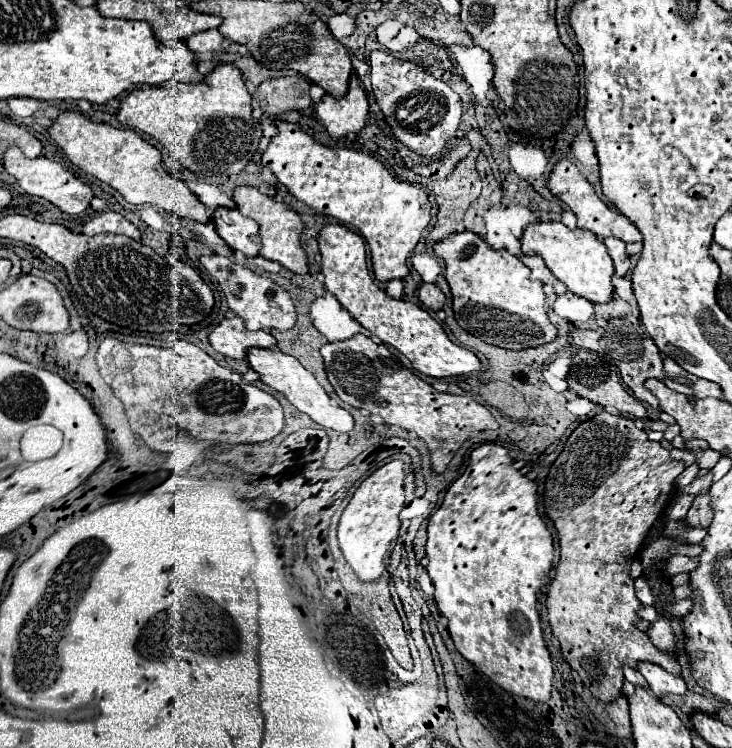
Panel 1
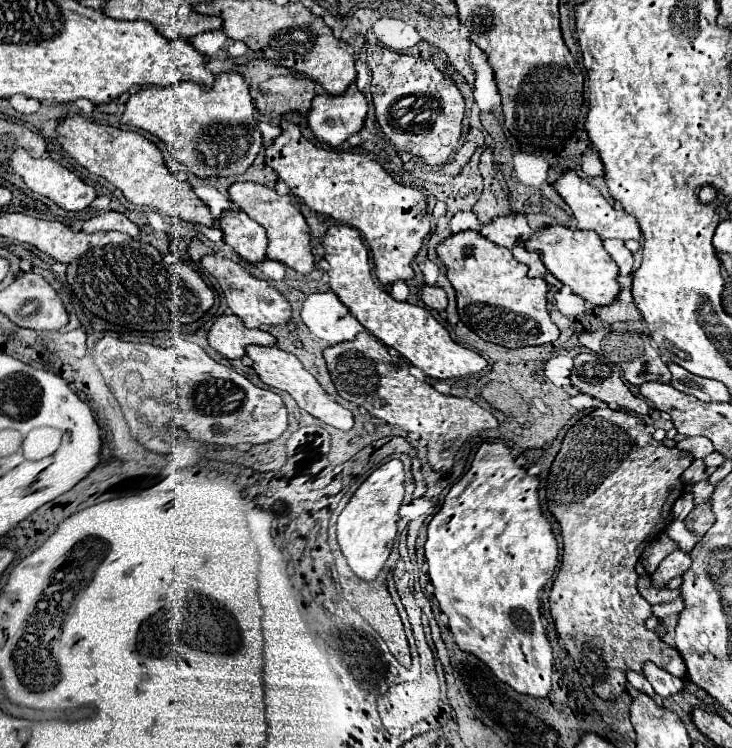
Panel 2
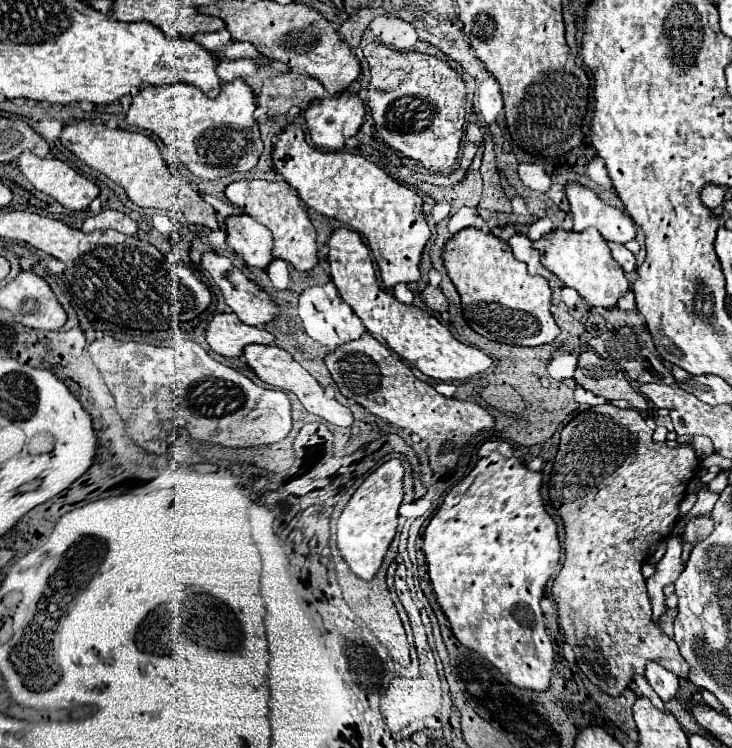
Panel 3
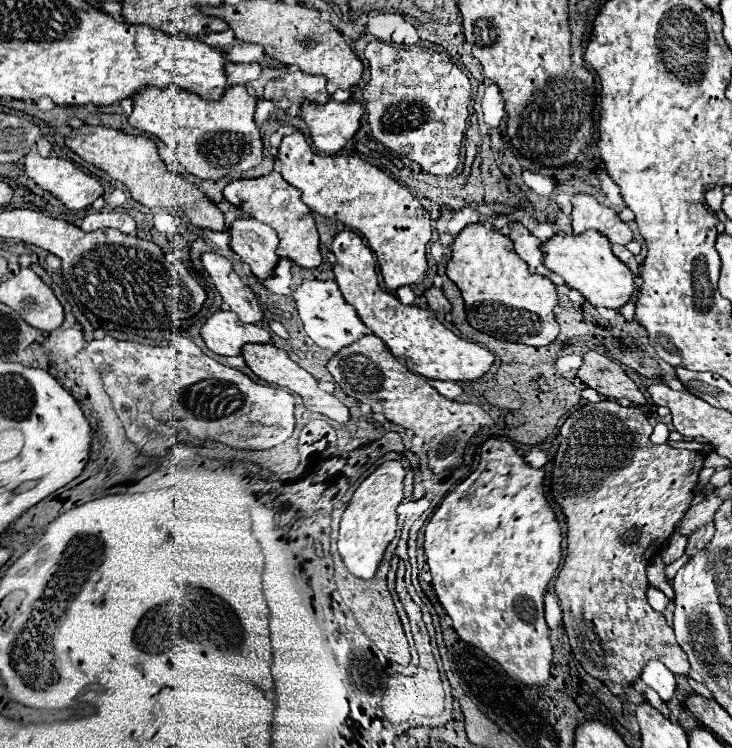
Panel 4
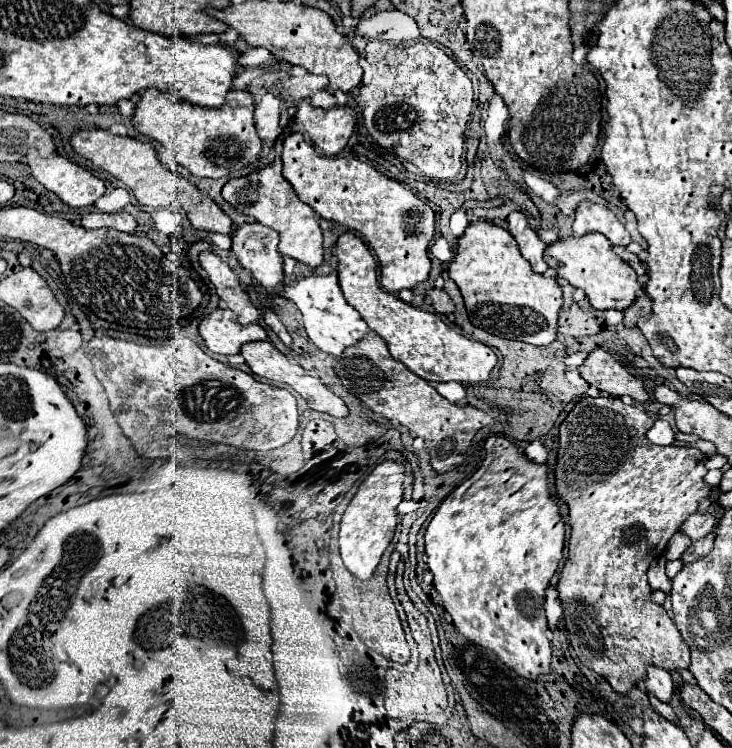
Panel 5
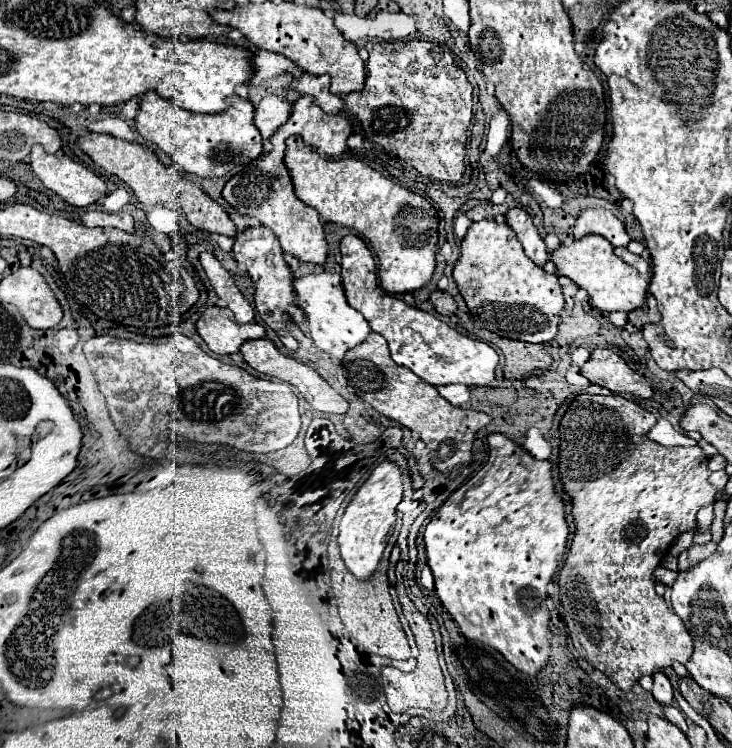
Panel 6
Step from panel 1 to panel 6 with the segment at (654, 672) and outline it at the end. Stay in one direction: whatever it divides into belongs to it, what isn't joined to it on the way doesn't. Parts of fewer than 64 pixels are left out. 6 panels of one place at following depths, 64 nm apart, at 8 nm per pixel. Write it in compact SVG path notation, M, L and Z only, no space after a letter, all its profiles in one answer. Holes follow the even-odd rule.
M656 672L654 676L654 686L652 686L652 696L660 702L660 704L666 704L666 706L670 706L672 704L672 700L674 700L674 696L672 696L672 684L670 684L670 680L662 674L662 672Z

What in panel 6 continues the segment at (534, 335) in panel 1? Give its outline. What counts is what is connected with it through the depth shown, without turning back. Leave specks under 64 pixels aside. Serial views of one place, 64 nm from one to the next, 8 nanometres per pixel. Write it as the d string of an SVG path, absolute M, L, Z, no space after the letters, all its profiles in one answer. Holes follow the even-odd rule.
M496 220L474 222L468 228L466 238L460 244L460 258L454 266L452 276L458 284L462 298L466 300L466 304L470 308L470 314L476 320L476 326L496 332L504 338L524 340L524 342L534 342L534 344L548 342L556 336L558 324L560 324L560 312L564 308L564 296L562 296L558 276L548 274L538 264L532 264L532 260L524 254L522 244L518 242L514 230L506 222L504 224L500 224Z

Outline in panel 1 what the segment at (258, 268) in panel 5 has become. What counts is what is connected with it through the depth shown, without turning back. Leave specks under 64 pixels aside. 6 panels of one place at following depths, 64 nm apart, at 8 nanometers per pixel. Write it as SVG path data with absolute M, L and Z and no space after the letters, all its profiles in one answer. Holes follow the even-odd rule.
M218 208L214 212L214 224L220 238L234 250L242 252L248 258L260 256L260 242L258 242L258 224L252 218L242 216L238 210Z

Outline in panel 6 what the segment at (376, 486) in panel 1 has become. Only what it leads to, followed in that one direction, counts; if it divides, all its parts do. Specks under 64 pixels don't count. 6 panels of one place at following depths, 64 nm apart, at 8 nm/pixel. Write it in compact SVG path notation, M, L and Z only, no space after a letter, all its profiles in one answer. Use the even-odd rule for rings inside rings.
M386 460L374 468L370 478L358 488L352 502L348 504L348 508L340 520L338 544L340 544L340 554L342 554L346 568L358 580L368 580L374 574L374 570L380 562L380 556L388 544L388 538L394 530L396 506L400 504L400 500L402 500L400 468L394 462Z

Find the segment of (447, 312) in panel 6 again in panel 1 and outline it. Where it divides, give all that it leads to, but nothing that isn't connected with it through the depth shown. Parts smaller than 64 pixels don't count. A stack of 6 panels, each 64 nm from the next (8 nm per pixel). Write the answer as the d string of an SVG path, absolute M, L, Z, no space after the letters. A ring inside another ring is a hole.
M422 284L420 292L418 292L418 298L430 310L442 310L444 300L446 300L444 294L442 294L442 290L436 284Z

